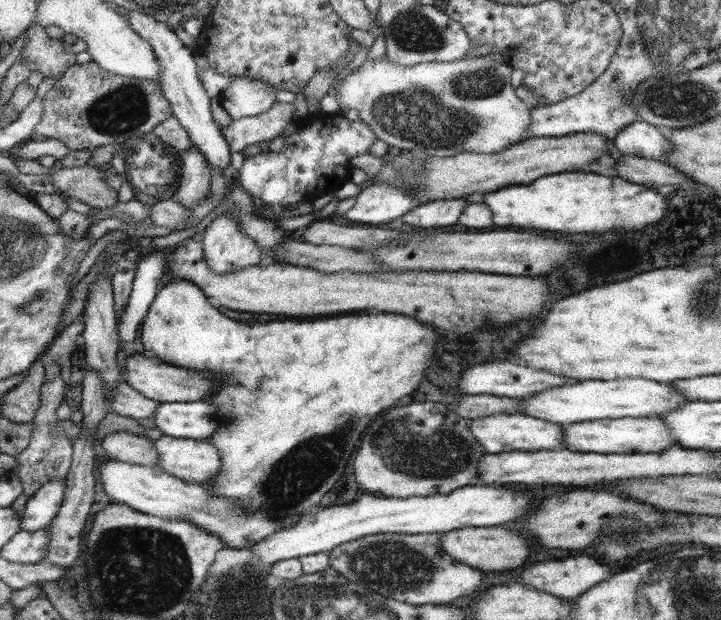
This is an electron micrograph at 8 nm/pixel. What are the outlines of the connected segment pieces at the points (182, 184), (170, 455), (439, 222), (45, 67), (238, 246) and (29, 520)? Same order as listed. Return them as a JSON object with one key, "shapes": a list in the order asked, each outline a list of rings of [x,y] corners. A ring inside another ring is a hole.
{"shapes":[[[[193,146],[180,153],[180,181],[173,195],[182,208],[192,210],[210,190],[209,162]]],[[[161,435],[152,446],[157,450],[157,467],[183,482],[205,485],[221,465],[221,454],[207,440]]],[[[461,198],[438,199],[437,201],[421,203],[401,217],[401,222],[411,224],[411,226],[419,226],[419,228],[451,226],[451,224],[457,223],[467,204],[467,200]]],[[[41,25],[29,26],[27,39],[20,49],[19,60],[25,62],[27,70],[43,74],[43,78],[61,78],[69,66],[75,64],[75,56],[65,51],[59,39],[50,39]]],[[[227,215],[217,216],[202,232],[205,260],[213,273],[239,271],[265,261],[255,241]]],[[[64,480],[45,482],[26,501],[21,516],[21,530],[33,532],[46,528],[61,507],[65,495]]]]}

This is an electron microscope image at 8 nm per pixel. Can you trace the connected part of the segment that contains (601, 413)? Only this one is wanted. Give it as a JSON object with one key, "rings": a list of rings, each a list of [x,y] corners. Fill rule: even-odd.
{"rings":[[[622,378],[610,381],[584,380],[581,384],[579,384],[580,381],[576,382],[577,384],[567,383],[563,386],[547,388],[519,399],[522,414],[565,427],[573,423],[597,419],[645,416],[659,418],[659,415],[689,401],[675,388],[671,388],[670,384],[661,384],[646,378]]]}

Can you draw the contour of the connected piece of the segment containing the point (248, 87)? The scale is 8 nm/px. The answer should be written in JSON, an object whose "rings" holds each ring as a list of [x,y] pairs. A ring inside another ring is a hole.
{"rings":[[[231,76],[229,86],[219,96],[221,106],[232,121],[264,113],[276,100],[277,90],[273,86],[247,76]]]}

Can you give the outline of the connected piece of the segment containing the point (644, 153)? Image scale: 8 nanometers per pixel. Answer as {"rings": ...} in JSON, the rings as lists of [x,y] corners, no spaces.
{"rings":[[[633,121],[619,130],[611,139],[622,155],[638,156],[665,162],[665,156],[671,151],[669,140],[664,138],[652,123]]]}

